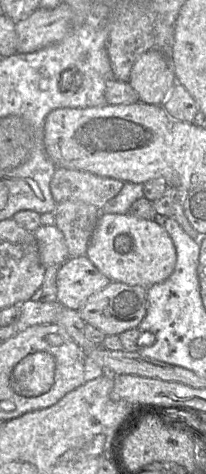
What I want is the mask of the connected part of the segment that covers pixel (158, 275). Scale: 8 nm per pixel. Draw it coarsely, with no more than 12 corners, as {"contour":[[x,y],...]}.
{"contour":[[101,214],[86,256],[111,282],[145,288],[177,259],[164,227]]}

